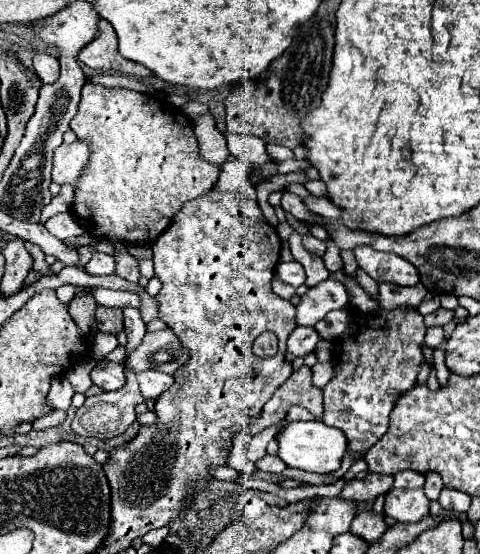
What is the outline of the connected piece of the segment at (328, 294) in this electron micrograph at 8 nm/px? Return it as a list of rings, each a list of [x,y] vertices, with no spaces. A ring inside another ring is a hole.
[[[324,280],[316,286],[312,286],[296,306],[296,322],[298,326],[314,326],[318,320],[322,320],[328,312],[340,310],[348,306],[348,292],[342,282],[338,280]]]

